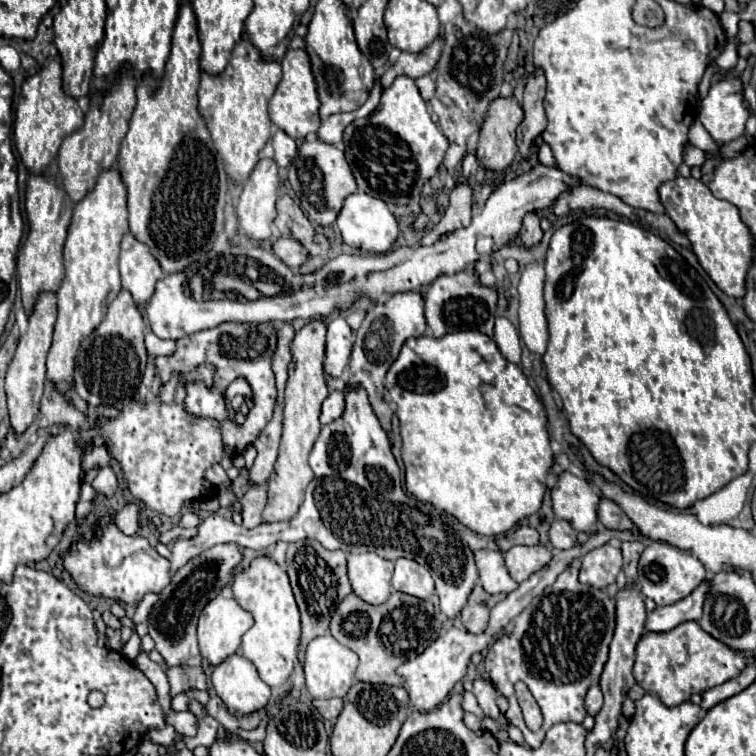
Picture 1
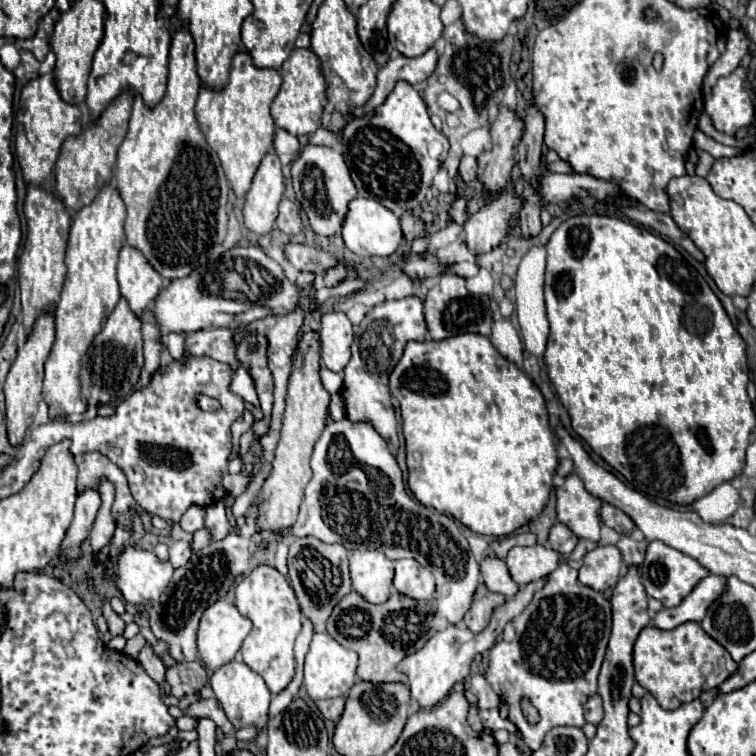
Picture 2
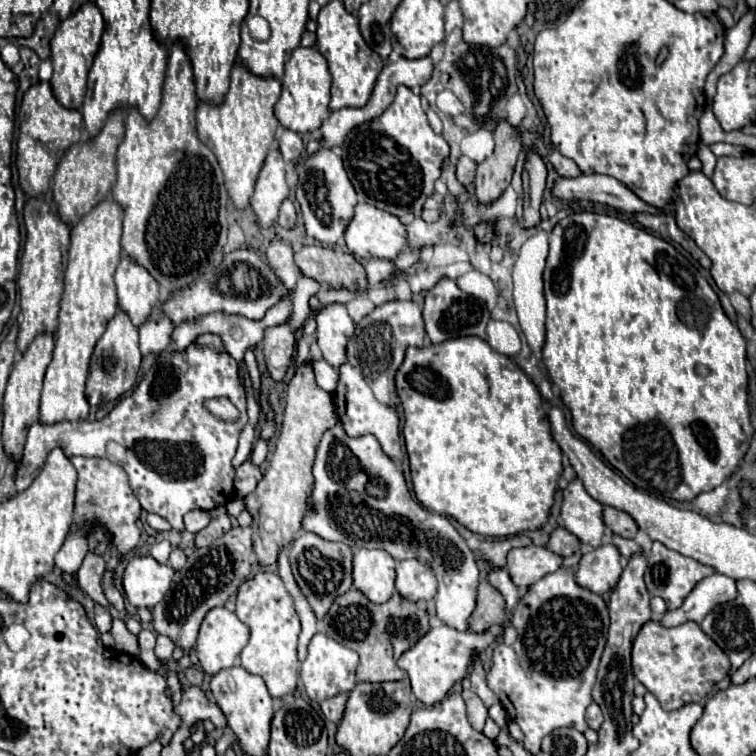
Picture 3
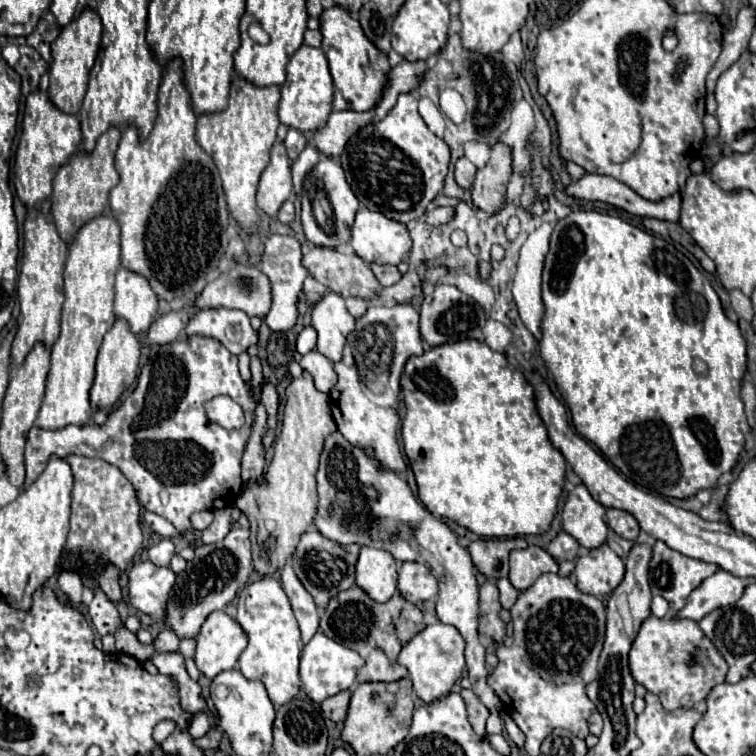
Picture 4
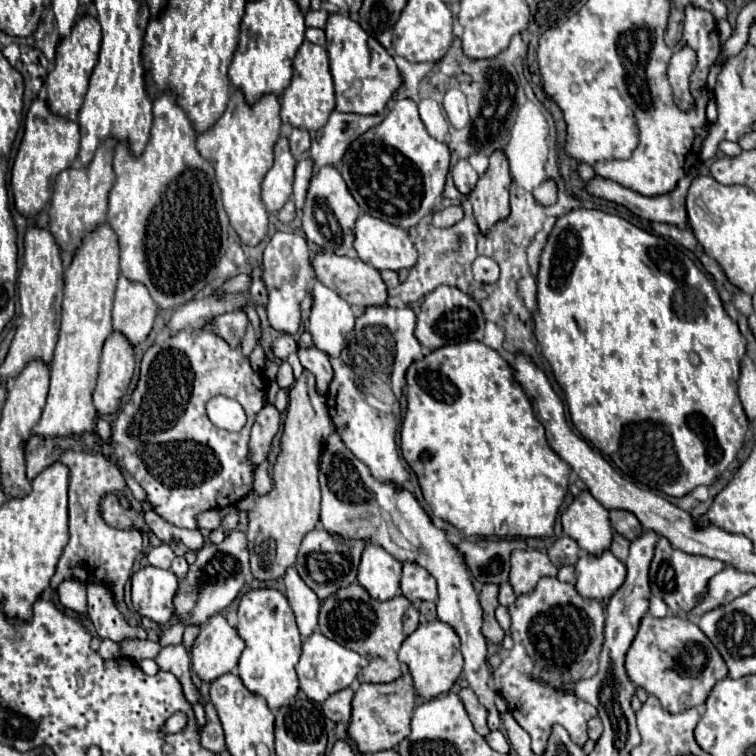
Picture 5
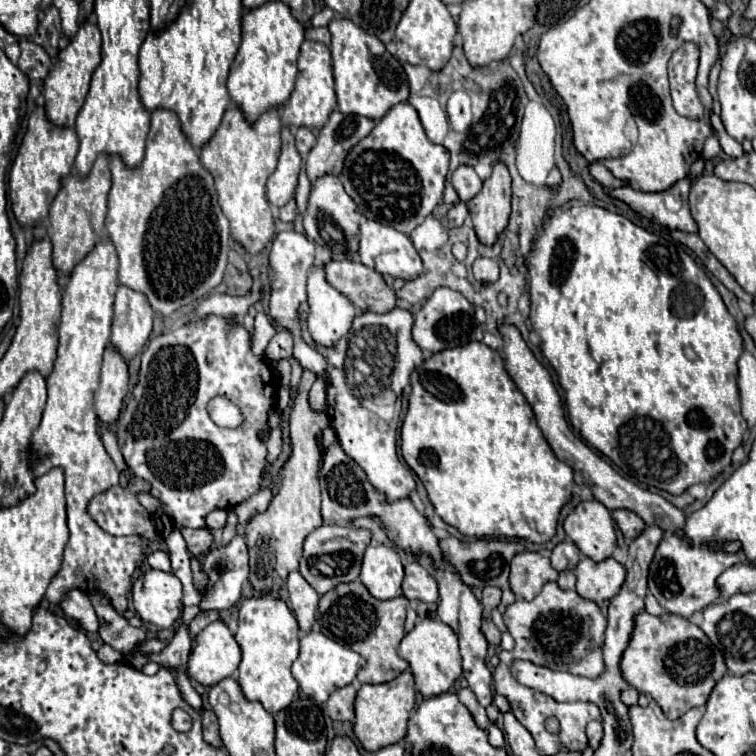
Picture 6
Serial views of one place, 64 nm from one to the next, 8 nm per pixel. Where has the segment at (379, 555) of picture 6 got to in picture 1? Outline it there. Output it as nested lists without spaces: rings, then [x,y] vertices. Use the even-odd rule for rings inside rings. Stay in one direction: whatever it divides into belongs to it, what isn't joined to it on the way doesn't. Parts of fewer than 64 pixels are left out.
[[[374,552],[348,554],[348,578],[358,598],[368,604],[382,604],[390,596],[392,562]]]

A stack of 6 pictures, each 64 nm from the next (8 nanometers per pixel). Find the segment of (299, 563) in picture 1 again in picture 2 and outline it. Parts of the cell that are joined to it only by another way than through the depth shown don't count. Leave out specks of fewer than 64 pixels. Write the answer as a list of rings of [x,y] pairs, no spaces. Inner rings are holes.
[[[312,536],[296,538],[288,552],[288,576],[300,610],[312,622],[314,632],[326,632],[326,620],[334,606],[352,590],[346,548],[342,544],[324,544]]]

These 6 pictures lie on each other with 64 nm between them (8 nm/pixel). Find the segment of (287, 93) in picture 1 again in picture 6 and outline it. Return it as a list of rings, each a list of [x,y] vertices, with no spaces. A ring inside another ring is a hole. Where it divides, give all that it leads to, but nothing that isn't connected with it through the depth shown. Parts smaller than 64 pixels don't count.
[[[304,40],[298,56],[298,76],[290,100],[282,106],[280,118],[286,126],[304,126],[304,128],[322,128],[328,122],[330,112],[336,110],[334,78],[332,78],[332,60],[328,46],[312,40]]]

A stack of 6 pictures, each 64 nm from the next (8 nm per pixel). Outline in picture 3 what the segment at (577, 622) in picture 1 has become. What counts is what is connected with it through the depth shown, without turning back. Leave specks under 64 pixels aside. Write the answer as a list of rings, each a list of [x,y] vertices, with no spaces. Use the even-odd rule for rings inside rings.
[[[558,568],[556,572],[544,576],[536,582],[524,598],[518,602],[512,614],[512,624],[518,632],[518,638],[512,646],[498,644],[492,654],[492,668],[488,672],[488,686],[500,696],[502,706],[506,708],[510,720],[514,720],[524,732],[524,748],[532,754],[540,750],[542,738],[562,726],[576,728],[584,732],[588,728],[584,714],[586,706],[592,702],[592,688],[596,682],[596,672],[600,666],[600,656],[608,638],[608,606],[600,594],[594,594],[582,588],[576,578],[574,568]]]

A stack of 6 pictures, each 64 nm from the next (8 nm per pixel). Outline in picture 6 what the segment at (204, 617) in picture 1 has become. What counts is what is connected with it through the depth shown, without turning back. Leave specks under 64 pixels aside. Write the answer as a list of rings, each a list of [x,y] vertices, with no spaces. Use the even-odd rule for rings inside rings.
[[[216,620],[192,640],[188,676],[196,678],[202,686],[214,686],[236,672],[240,654],[240,644],[230,628],[222,620]]]

